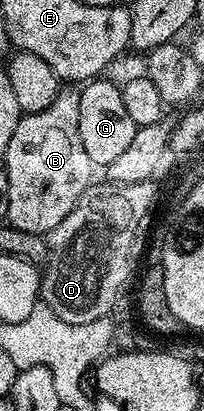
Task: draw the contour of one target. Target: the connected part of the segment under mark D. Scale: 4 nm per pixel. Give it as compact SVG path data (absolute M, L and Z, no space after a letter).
M151 180L145 182L137 182L136 184L113 184L110 182L92 183L90 188L85 190L85 194L81 194L81 198L77 202L77 206L73 206L73 210L69 210L69 214L65 214L65 218L61 218L61 222L52 231L46 233L47 241L47 263L41 268L41 300L47 305L49 310L53 310L53 314L57 314L57 318L61 318L61 322L73 322L74 324L84 324L85 322L93 322L94 320L102 320L110 317L112 314L111 307L115 304L115 299L119 296L119 291L127 284L127 279L131 275L134 277L135 263L138 262L139 256L144 255L145 245L149 240L147 234L147 219L151 216L151 207L155 204L155 188Z

